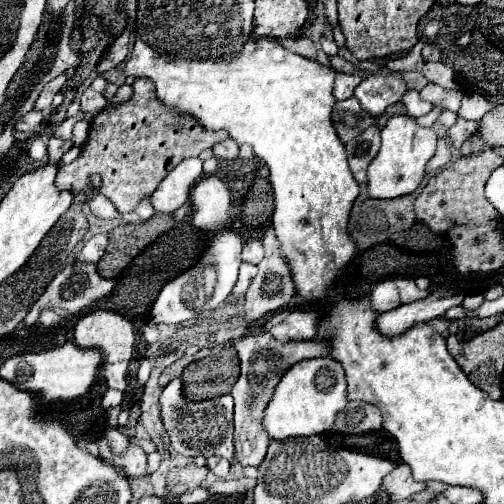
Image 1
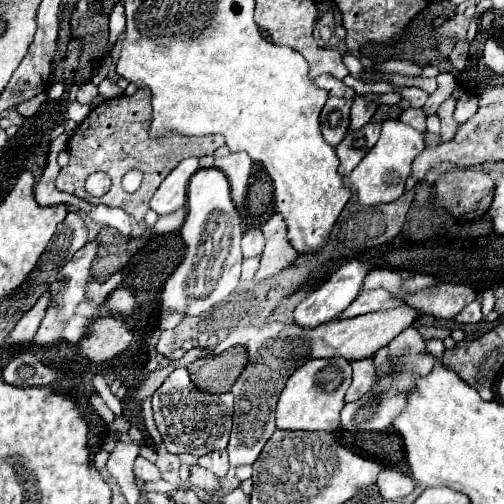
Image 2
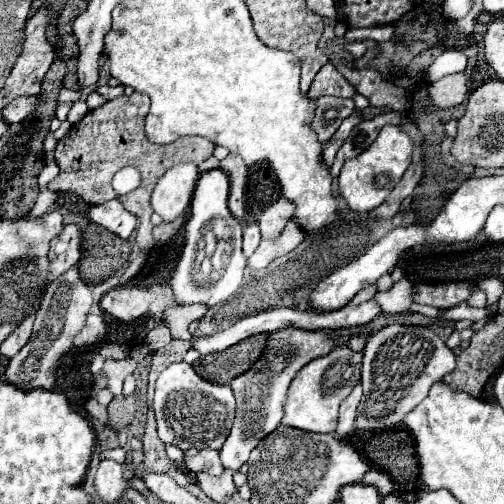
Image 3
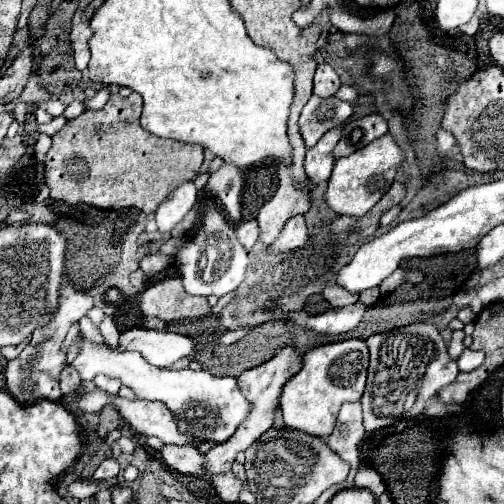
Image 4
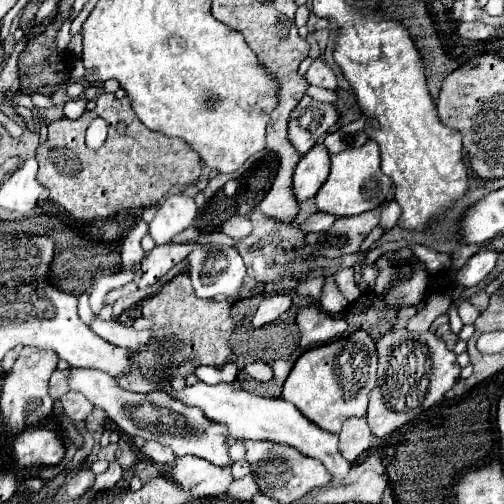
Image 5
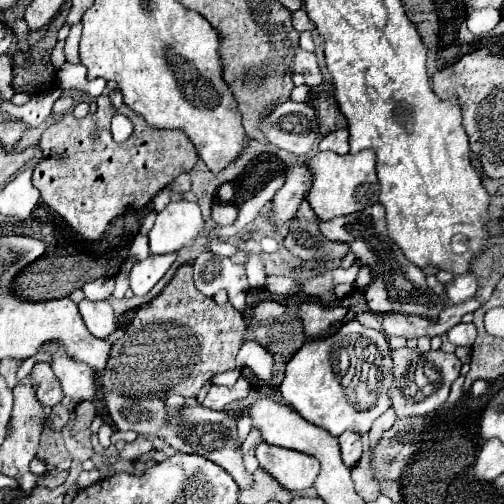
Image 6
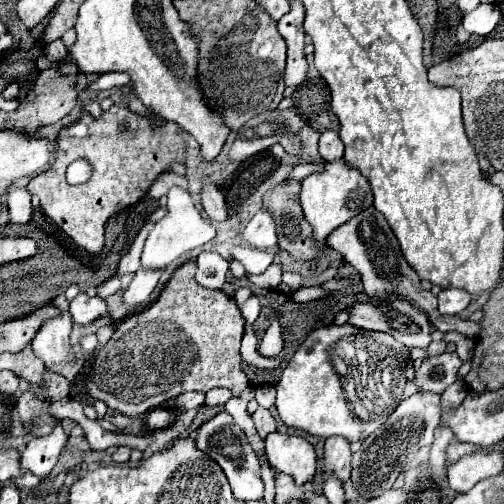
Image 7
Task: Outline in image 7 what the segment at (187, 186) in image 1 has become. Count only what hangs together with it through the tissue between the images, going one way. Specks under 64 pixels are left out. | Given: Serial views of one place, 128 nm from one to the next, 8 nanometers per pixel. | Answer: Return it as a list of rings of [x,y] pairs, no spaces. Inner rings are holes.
[[[172,188],[168,192],[166,208],[168,208],[168,214],[154,224],[154,228],[150,230],[150,234],[146,238],[144,252],[142,252],[144,268],[164,268],[170,262],[174,262],[176,258],[180,258],[184,252],[200,248],[216,236],[216,228],[200,216],[200,210],[194,206],[194,202],[186,190]]]

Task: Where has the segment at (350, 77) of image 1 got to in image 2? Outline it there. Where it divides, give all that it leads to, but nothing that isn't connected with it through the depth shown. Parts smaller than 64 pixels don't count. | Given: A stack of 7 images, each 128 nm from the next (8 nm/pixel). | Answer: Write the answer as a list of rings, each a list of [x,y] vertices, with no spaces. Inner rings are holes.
[[[318,76],[316,78],[316,86],[318,88],[324,88],[330,96],[354,98],[354,90],[350,86],[346,86],[342,80],[336,80],[334,76]]]

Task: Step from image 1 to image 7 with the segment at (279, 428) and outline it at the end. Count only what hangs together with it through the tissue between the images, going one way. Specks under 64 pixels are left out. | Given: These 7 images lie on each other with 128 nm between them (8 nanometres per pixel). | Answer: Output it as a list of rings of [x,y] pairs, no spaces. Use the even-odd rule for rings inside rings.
[[[352,324],[342,326],[324,326],[306,336],[306,340],[298,346],[292,360],[282,372],[282,378],[276,386],[278,398],[276,408],[282,422],[290,428],[302,430],[312,436],[344,436],[350,442],[360,442],[372,434],[388,416],[394,412],[402,390],[406,386],[406,362],[408,350],[398,340],[392,340],[384,332],[372,332],[364,328],[356,328]]]

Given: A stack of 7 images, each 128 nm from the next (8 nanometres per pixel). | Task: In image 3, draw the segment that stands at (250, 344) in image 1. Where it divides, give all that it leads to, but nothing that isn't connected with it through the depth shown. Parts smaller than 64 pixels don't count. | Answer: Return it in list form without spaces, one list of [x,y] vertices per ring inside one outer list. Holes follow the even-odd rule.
[[[280,328],[276,332],[266,334],[266,346],[256,364],[244,372],[242,376],[232,380],[232,390],[236,396],[236,420],[230,430],[230,436],[220,450],[220,458],[224,468],[238,470],[250,456],[250,452],[264,440],[272,430],[278,428],[284,414],[284,400],[290,386],[290,380],[298,374],[298,370],[314,358],[326,356],[336,346],[348,346],[354,352],[362,352],[366,340],[372,336],[372,328],[346,328],[346,330],[330,330],[330,332],[308,332],[300,328]]]

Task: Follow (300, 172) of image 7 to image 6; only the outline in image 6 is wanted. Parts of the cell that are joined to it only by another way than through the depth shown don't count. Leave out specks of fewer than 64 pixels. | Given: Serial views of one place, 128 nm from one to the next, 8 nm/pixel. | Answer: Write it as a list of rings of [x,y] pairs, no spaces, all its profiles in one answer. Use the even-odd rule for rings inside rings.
[[[284,176],[274,178],[262,192],[258,192],[256,196],[252,196],[248,202],[244,202],[244,206],[240,208],[240,216],[236,220],[236,224],[225,227],[217,227],[213,234],[217,236],[230,237],[238,234],[248,222],[252,222],[260,210],[274,198],[274,194],[278,192],[278,188],[284,186]]]

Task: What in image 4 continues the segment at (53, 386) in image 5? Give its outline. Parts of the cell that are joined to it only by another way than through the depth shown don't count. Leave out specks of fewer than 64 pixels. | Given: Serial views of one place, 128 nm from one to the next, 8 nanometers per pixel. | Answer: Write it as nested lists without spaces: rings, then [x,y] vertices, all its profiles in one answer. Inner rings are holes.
[[[68,366],[60,376],[60,390],[62,394],[72,394],[78,390],[78,386],[80,386],[80,376],[72,366]]]

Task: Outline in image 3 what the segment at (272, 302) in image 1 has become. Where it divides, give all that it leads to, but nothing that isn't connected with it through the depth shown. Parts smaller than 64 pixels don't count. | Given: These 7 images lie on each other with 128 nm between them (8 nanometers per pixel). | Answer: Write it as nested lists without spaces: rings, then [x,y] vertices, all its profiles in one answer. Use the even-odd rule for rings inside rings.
[[[280,198],[278,202],[274,202],[272,206],[268,206],[262,216],[260,216],[260,230],[262,230],[262,240],[274,240],[282,234],[284,226],[288,224],[288,220],[292,218],[294,212],[294,204]]]

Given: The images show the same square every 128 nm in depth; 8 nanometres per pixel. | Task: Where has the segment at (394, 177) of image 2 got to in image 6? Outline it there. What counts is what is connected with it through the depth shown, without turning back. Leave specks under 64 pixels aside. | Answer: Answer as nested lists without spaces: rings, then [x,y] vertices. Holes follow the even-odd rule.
[[[362,150],[358,154],[334,154],[334,152],[318,152],[314,158],[306,160],[310,166],[314,180],[308,190],[308,202],[320,220],[332,220],[336,216],[346,216],[352,212],[360,212],[378,202],[380,182],[376,176],[376,152]]]

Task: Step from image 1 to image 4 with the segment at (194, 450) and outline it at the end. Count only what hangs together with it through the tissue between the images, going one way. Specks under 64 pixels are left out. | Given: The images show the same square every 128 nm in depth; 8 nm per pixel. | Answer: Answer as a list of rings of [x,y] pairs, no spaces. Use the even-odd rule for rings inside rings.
[[[78,326],[72,328],[72,334],[68,334],[64,348],[68,348],[72,342],[82,344],[82,352],[74,360],[74,368],[78,370],[82,380],[92,380],[96,374],[120,378],[124,386],[130,386],[138,394],[138,398],[160,400],[172,412],[172,416],[182,422],[182,434],[188,434],[198,442],[202,440],[220,444],[228,440],[248,416],[248,400],[244,400],[242,392],[238,390],[236,378],[218,378],[208,374],[206,370],[156,368],[148,364],[139,352],[112,352],[106,346],[94,346],[80,336]]]

